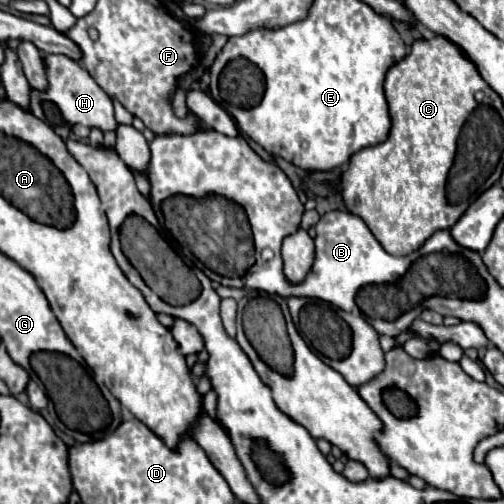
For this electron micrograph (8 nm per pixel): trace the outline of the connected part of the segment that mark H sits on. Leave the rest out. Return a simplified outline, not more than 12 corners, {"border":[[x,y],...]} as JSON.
{"border":[[45,54],[47,90],[67,126],[115,130],[111,98],[67,56]]}

